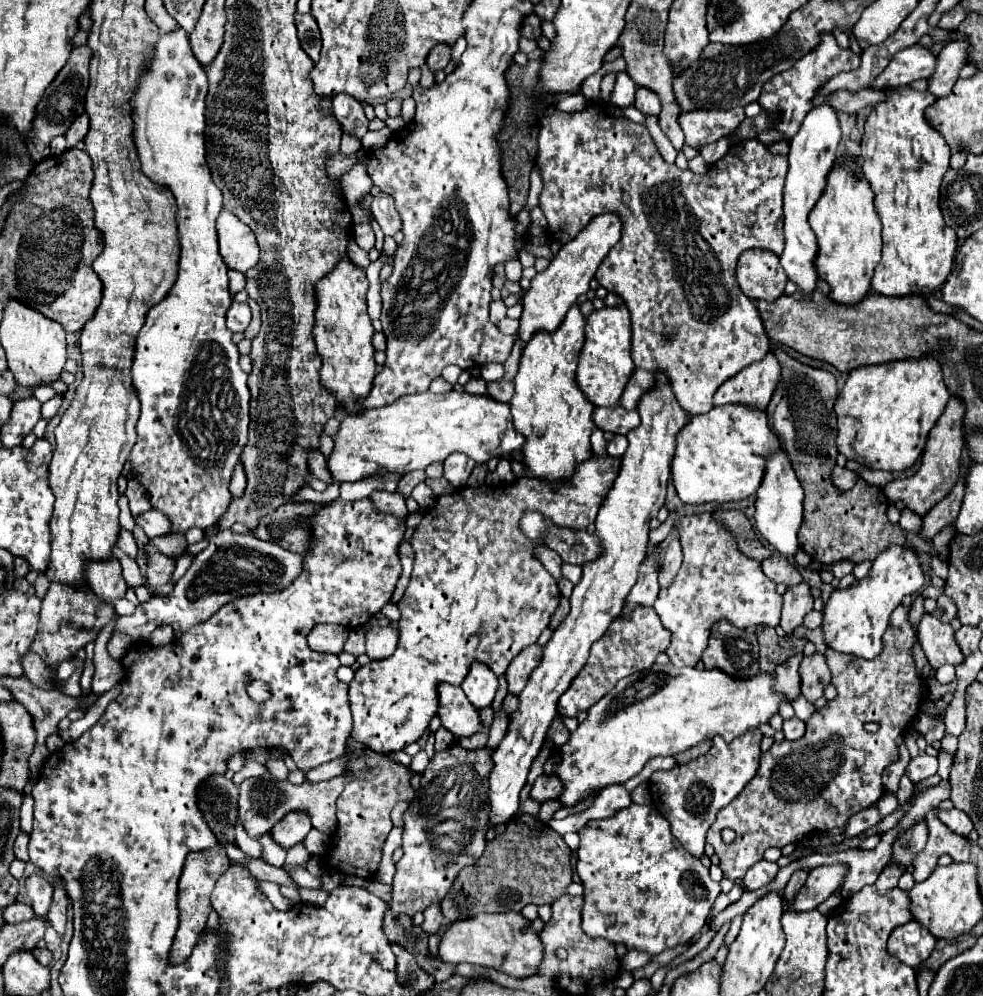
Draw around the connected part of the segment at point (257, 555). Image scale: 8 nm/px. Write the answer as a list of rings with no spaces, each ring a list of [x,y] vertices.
[[[231,529],[219,531],[211,537],[209,547],[203,549],[189,571],[175,583],[175,591],[169,597],[153,595],[149,603],[141,603],[133,615],[117,617],[115,631],[127,633],[135,641],[147,641],[155,627],[165,623],[179,623],[181,631],[191,629],[191,625],[201,625],[201,621],[211,619],[223,605],[233,599],[255,595],[255,593],[275,593],[291,585],[299,577],[303,565],[303,555],[291,553],[281,545],[271,541],[261,541],[255,535],[237,535]]]

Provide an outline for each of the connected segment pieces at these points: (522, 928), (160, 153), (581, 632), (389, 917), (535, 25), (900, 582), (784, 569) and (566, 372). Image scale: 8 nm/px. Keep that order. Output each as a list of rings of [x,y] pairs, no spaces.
[[[481,913],[479,917],[455,921],[443,931],[439,941],[439,957],[453,965],[483,965],[523,979],[537,973],[537,967],[543,959],[543,945],[539,935],[531,929],[529,921],[521,913]]]
[[[179,29],[161,35],[149,69],[133,95],[135,145],[143,173],[151,177],[151,181],[169,187],[177,199],[181,259],[173,289],[161,303],[149,309],[147,321],[137,337],[131,379],[141,403],[141,415],[137,421],[137,443],[129,453],[129,461],[135,479],[149,493],[151,507],[169,517],[171,533],[185,533],[191,527],[207,529],[227,511],[231,503],[231,473],[245,449],[249,425],[247,373],[239,367],[239,351],[231,339],[233,333],[225,325],[225,313],[233,297],[229,293],[227,265],[217,249],[215,223],[223,211],[223,195],[213,183],[205,161],[205,97],[207,75],[189,47],[187,33]]]
[[[655,375],[657,383],[649,391],[637,411],[641,425],[627,433],[629,447],[623,455],[623,469],[615,479],[615,485],[607,493],[595,527],[603,541],[603,553],[595,561],[583,565],[583,577],[575,585],[571,595],[571,611],[567,619],[555,629],[553,637],[543,649],[539,669],[529,677],[527,687],[519,693],[519,709],[511,715],[507,735],[493,753],[495,769],[489,779],[489,801],[491,801],[491,825],[507,823],[519,809],[519,793],[527,781],[529,767],[539,755],[545,741],[547,729],[557,715],[557,701],[569,689],[571,681],[587,663],[591,645],[603,637],[611,621],[621,613],[627,593],[637,581],[639,563],[645,557],[649,539],[649,521],[657,517],[659,507],[665,503],[665,489],[671,477],[671,457],[675,457],[675,445],[679,431],[687,425],[687,413],[679,407],[669,381],[663,375]]]
[[[387,909],[383,931],[391,943],[397,943],[405,951],[409,951],[419,965],[421,965],[421,959],[431,955],[427,949],[429,935],[423,933],[423,929],[413,923],[413,917],[393,917],[391,909]]]
[[[531,13],[531,15],[525,19],[525,25],[523,25],[523,37],[527,37],[527,39],[539,39],[539,37],[543,37],[541,23],[539,23],[539,17],[537,17],[535,13]]]
[[[891,545],[873,561],[869,575],[853,587],[835,589],[823,611],[823,631],[829,647],[841,653],[873,659],[881,653],[881,637],[889,625],[889,617],[905,595],[915,595],[925,583],[925,573],[915,549],[907,545]]]
[[[771,555],[767,557],[763,563],[761,563],[761,569],[763,573],[773,581],[773,583],[783,583],[787,587],[793,587],[793,585],[799,585],[803,581],[801,573],[795,569],[795,565],[785,559],[785,557],[779,557],[779,555]]]
[[[573,305],[555,333],[535,333],[523,347],[519,371],[515,375],[515,395],[509,401],[515,429],[527,437],[523,447],[527,477],[561,481],[571,477],[575,465],[591,457],[591,413],[595,405],[587,401],[575,381],[579,353],[583,349],[587,317]]]

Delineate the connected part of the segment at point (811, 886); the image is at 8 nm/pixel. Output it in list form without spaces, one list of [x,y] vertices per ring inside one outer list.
[[[847,863],[821,865],[821,867],[811,869],[801,893],[793,901],[793,909],[799,909],[799,911],[817,909],[819,903],[823,903],[841,887],[847,873],[849,873]]]

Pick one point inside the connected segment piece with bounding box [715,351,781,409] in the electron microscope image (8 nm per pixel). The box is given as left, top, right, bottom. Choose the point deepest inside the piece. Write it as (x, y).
(753, 386)

